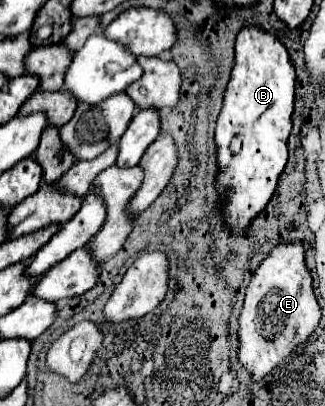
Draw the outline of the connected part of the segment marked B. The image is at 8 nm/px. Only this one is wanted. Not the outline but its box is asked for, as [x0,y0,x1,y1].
[216,26,294,234]

